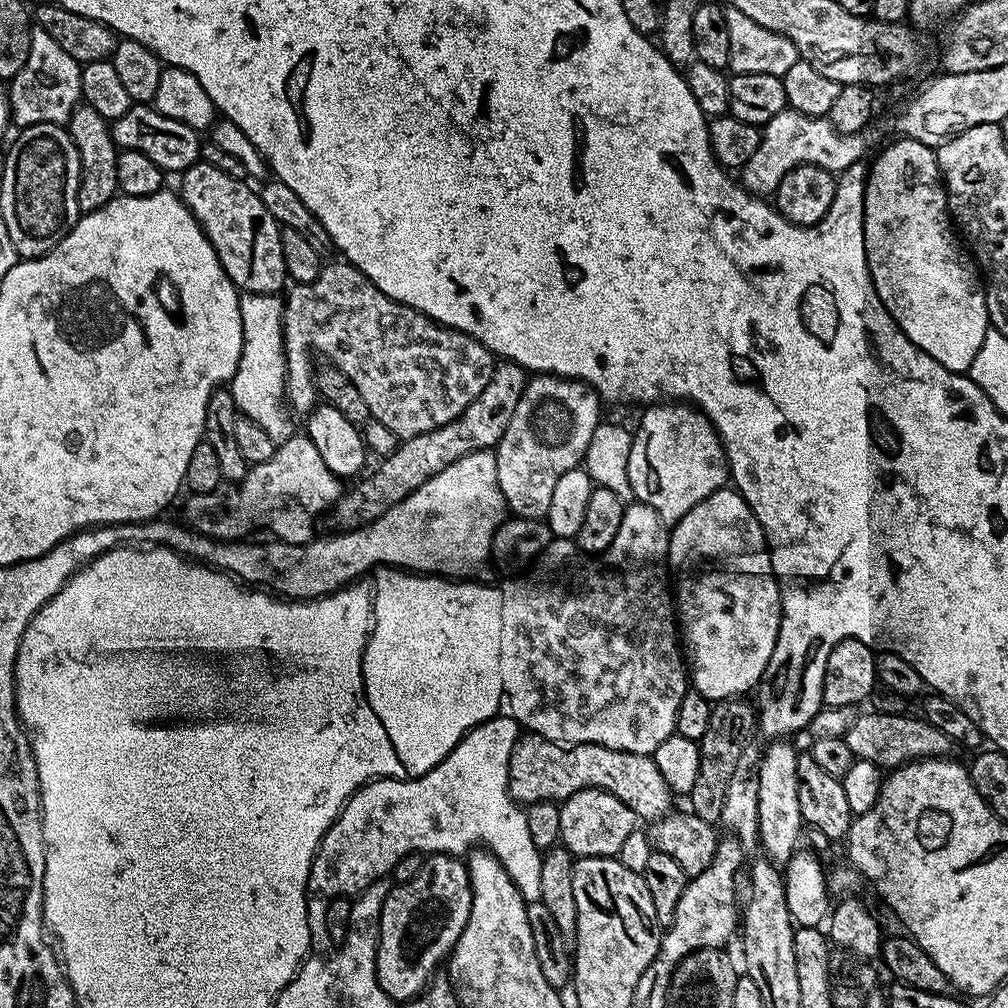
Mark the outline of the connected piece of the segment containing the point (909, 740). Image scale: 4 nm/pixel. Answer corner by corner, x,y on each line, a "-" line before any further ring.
871,710
861,711
843,737
855,759
874,762
881,770
899,768
901,764
910,764
914,760
944,758
954,748
949,736
923,718
915,720
911,714
891,716

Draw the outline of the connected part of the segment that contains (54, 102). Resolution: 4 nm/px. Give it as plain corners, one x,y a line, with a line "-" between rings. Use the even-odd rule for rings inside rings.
33,27
30,38
30,54
22,70
7,85
10,120
17,129
29,128
35,124
67,125
70,114
81,103
80,69
81,65
46,30

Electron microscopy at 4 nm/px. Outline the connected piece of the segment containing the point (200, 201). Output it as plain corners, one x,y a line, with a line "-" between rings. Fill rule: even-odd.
203,162
185,168
179,180
178,195
194,214
210,246
214,246
214,254
218,254
218,262
230,282
241,293
279,293
288,280
286,258
282,258
281,227
274,214
262,206
259,191
251,188
251,183

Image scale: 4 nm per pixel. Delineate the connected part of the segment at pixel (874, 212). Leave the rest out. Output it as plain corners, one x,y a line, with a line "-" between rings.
899,139
870,164
868,189
864,192
864,245
868,269
878,298
906,338
910,338
916,348
930,354
934,362
942,362
946,370
964,374
974,362
982,338
990,331
982,276
954,227
935,151
917,140

